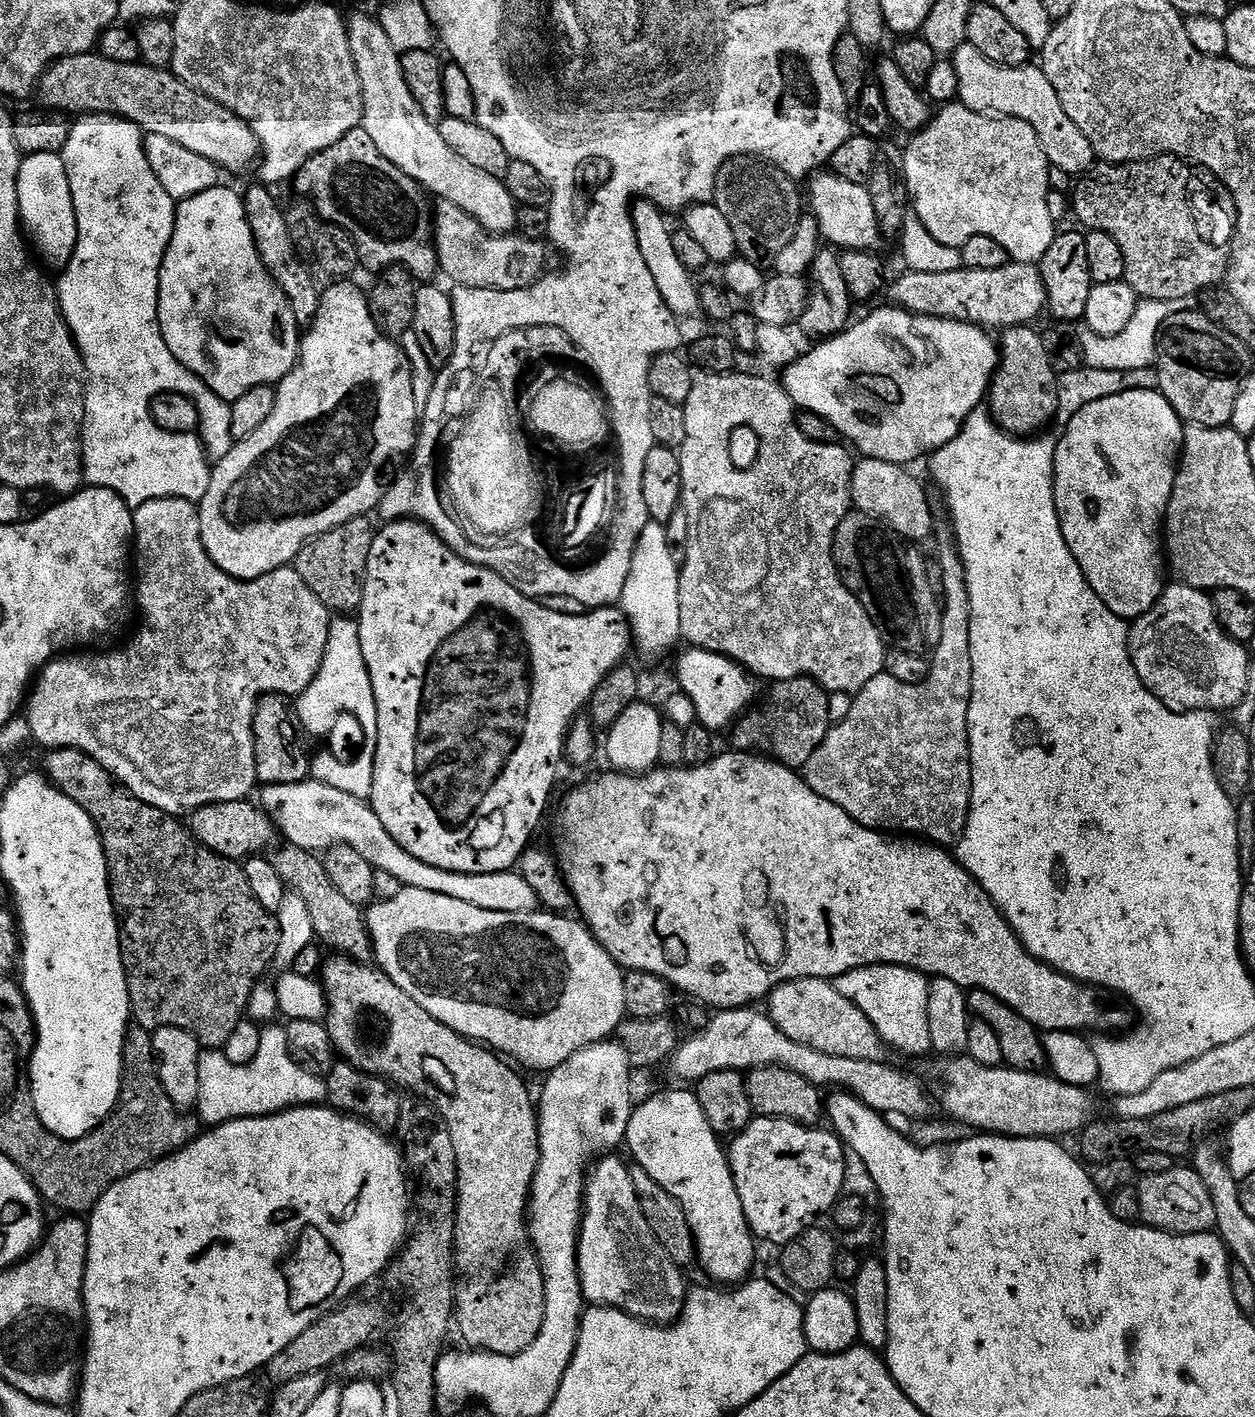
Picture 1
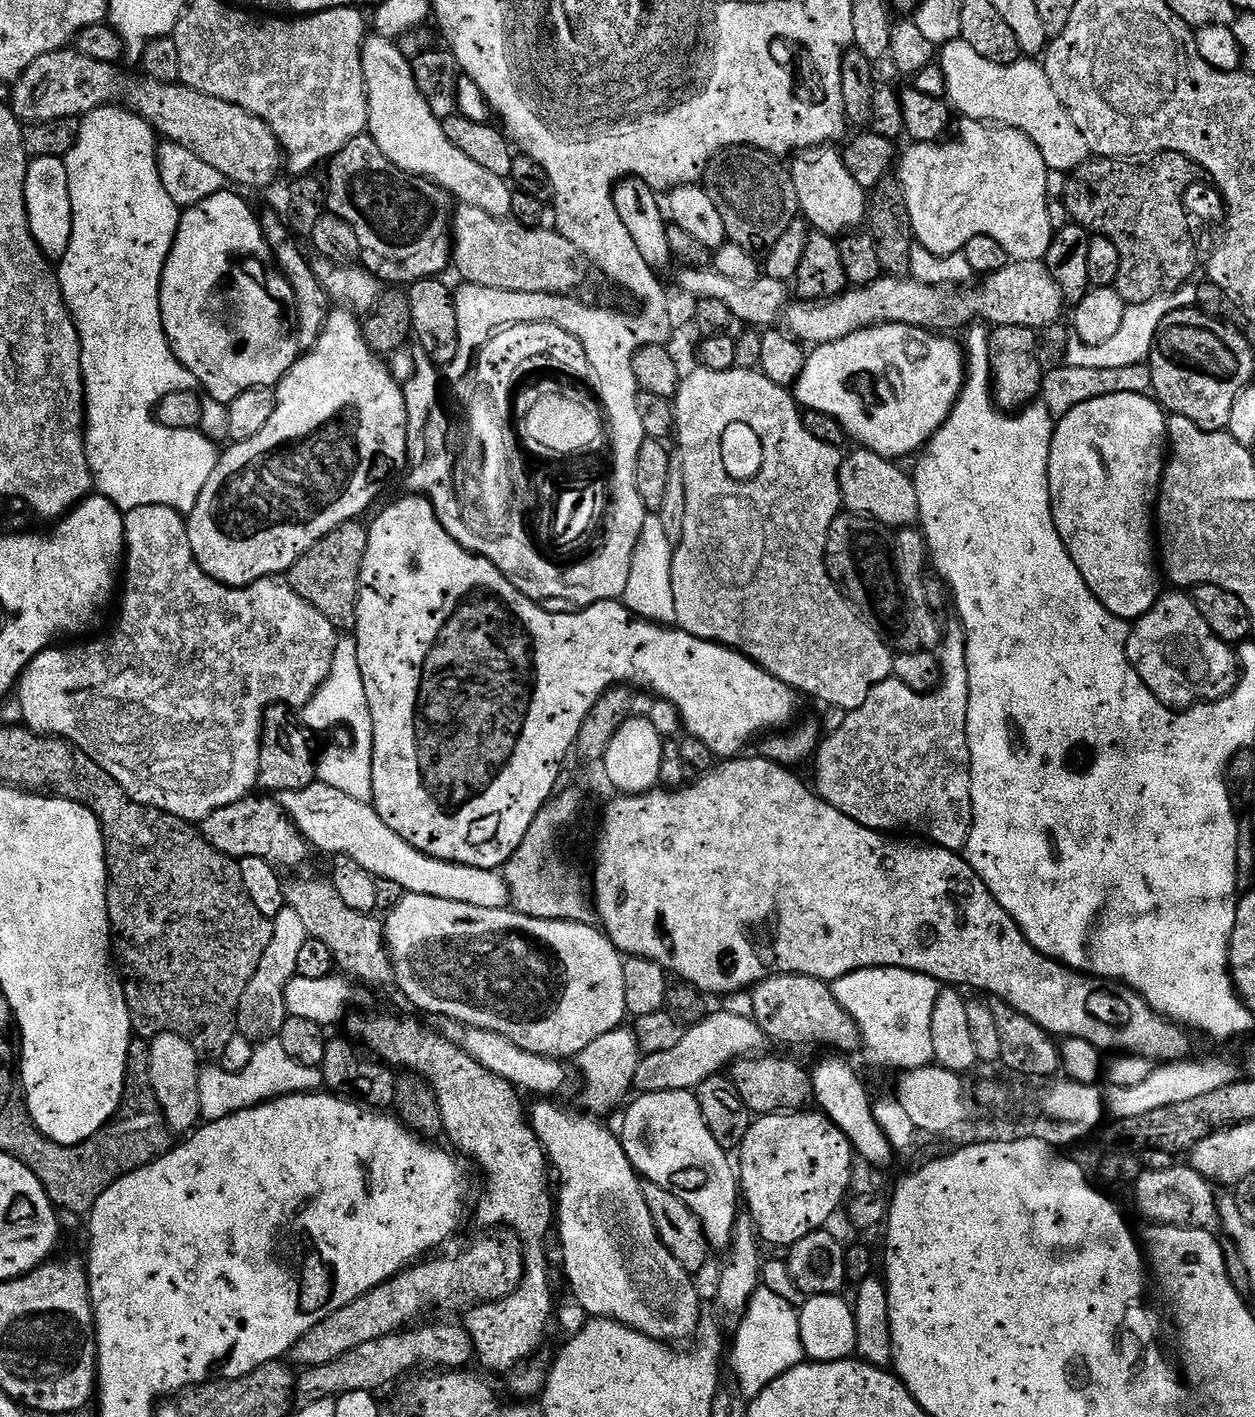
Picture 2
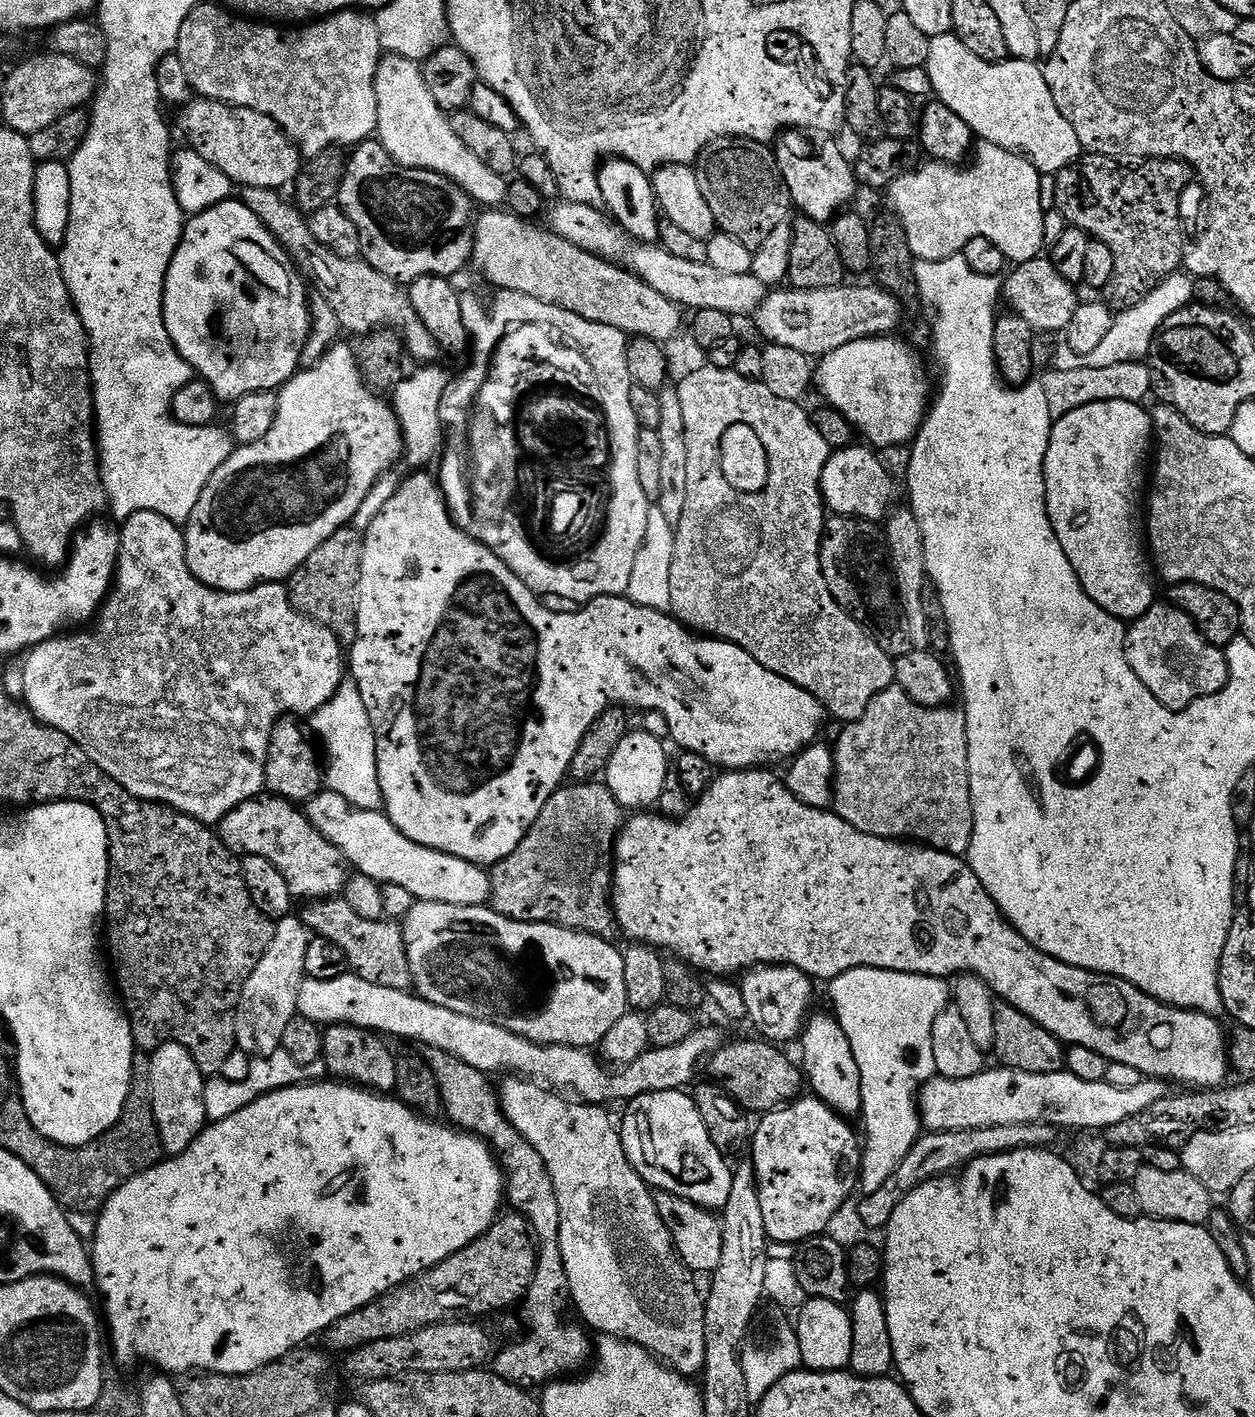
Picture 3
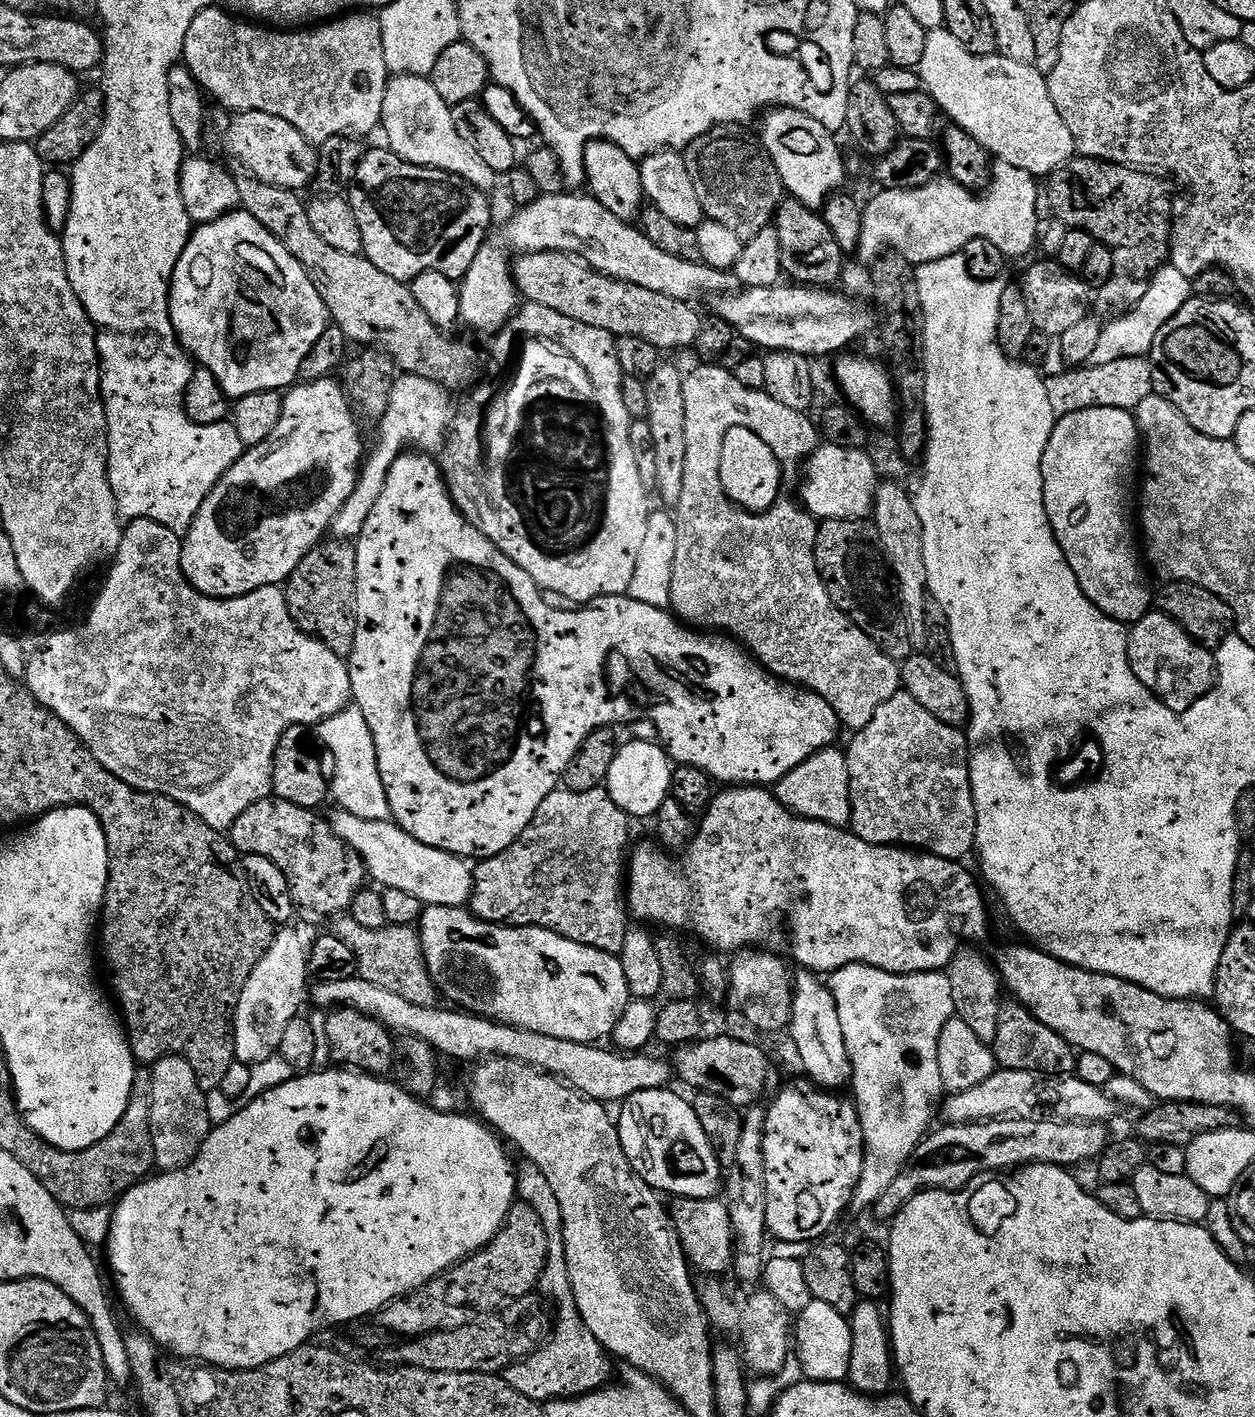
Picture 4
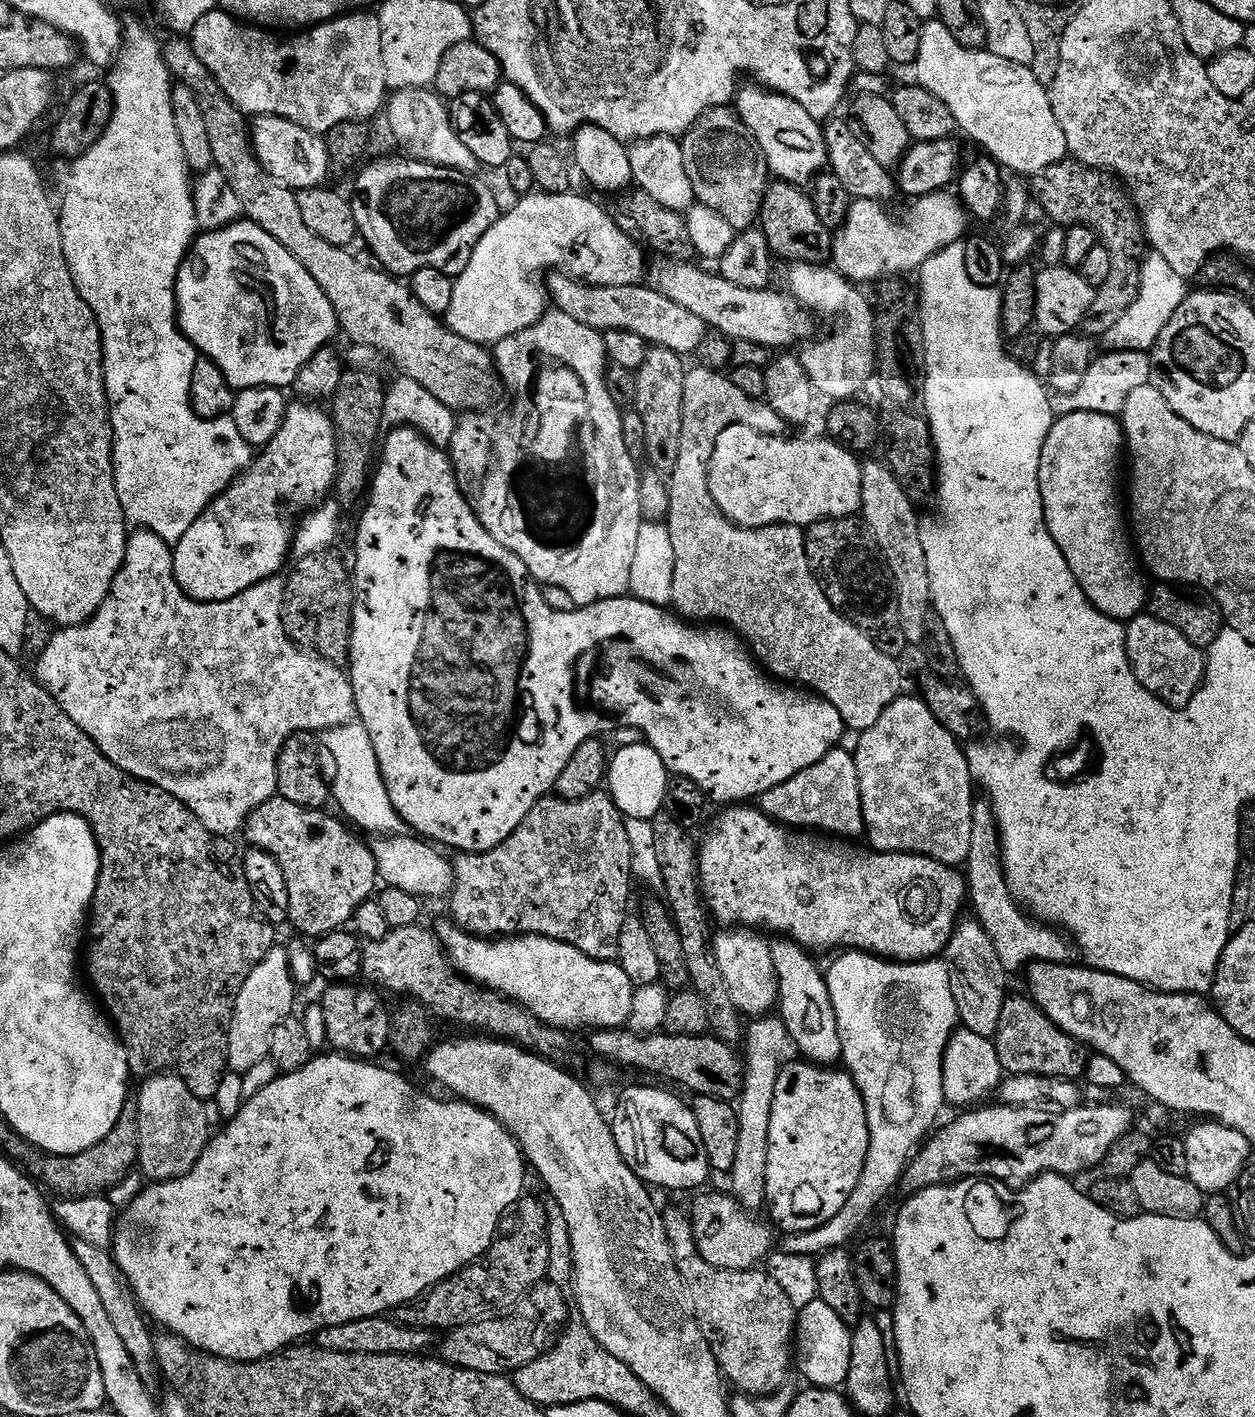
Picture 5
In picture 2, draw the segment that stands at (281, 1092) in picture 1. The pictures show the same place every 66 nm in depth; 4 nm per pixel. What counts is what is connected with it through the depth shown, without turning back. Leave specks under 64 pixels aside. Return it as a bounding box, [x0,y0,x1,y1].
[198,1038,324,1121]

